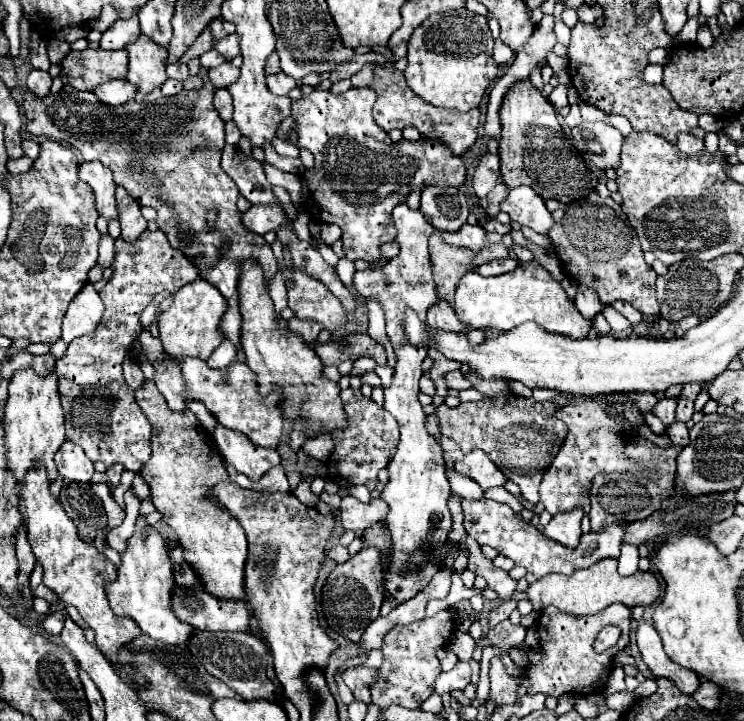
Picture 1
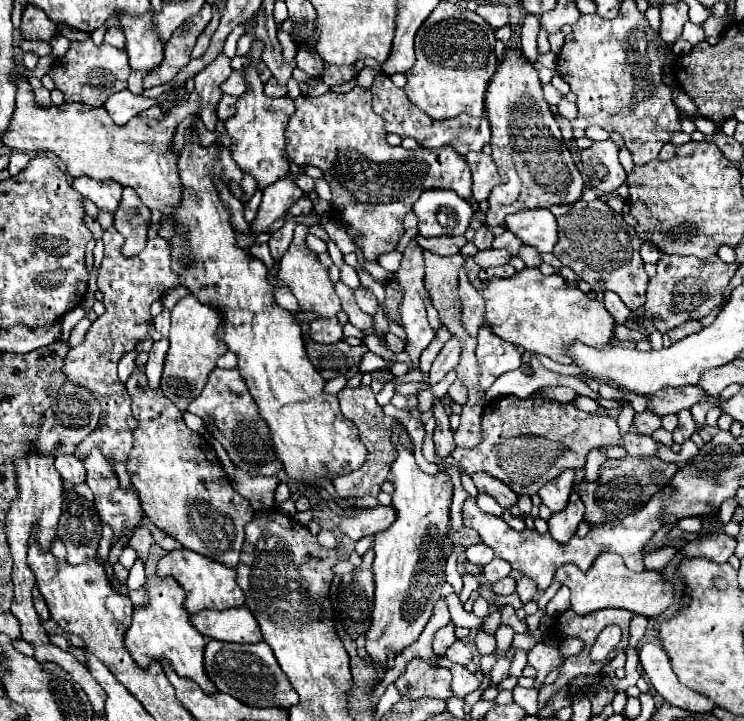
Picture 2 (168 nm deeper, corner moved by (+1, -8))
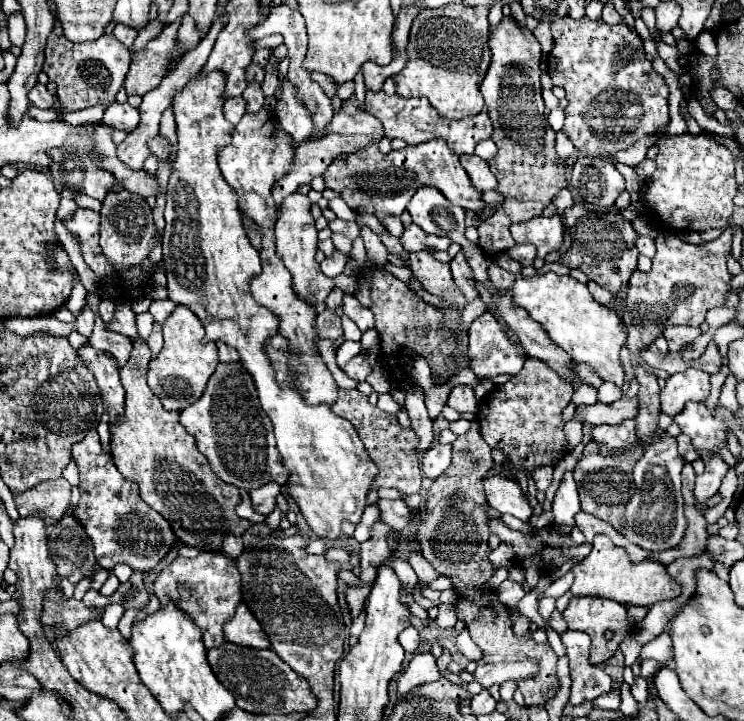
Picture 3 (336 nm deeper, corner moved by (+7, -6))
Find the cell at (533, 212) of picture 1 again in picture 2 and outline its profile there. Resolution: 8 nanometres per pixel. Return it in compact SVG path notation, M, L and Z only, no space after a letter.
M547 208L521 210L505 218L507 230L519 236L525 244L535 246L539 252L551 252L557 244L557 222Z

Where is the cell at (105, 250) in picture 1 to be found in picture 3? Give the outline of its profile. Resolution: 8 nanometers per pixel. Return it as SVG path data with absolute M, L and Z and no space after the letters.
M62 198L56 214L57 219L60 221L70 217L72 211L78 208L76 202L72 199Z

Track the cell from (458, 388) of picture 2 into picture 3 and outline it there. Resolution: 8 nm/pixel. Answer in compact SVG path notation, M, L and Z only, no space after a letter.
M455 386L449 394L447 406L451 406L457 412L475 412L477 410L477 398L471 386Z

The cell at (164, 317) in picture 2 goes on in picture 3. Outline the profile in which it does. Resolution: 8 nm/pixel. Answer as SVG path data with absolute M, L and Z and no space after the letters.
M155 300L153 304L151 304L151 308L149 308L149 312L153 314L153 318L161 324L173 310L175 310L175 302L171 302L171 300Z

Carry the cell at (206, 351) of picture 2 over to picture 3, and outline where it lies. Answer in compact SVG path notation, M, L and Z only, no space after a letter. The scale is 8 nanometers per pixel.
M177 306L163 322L163 352L151 358L147 366L147 382L165 410L183 410L201 398L207 380L219 362L215 342L205 342L205 328L201 320L185 306Z

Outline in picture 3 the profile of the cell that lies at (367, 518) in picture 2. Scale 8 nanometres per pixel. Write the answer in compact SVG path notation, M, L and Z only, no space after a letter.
M379 500L381 520L391 528L403 532L403 528L411 522L411 508L405 500Z

